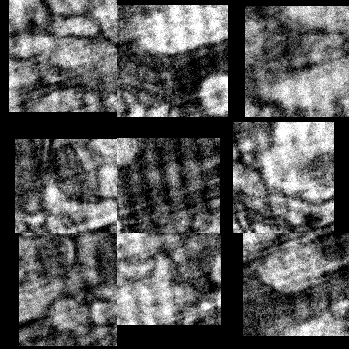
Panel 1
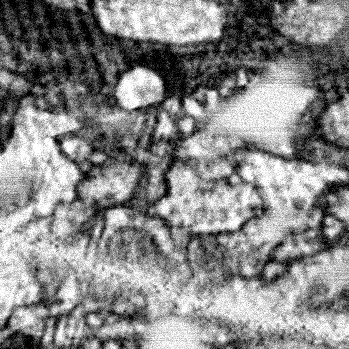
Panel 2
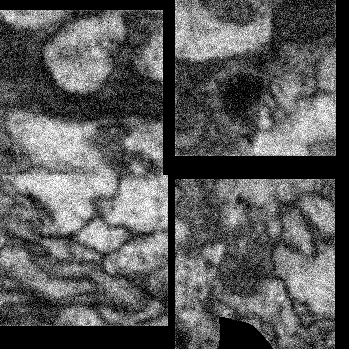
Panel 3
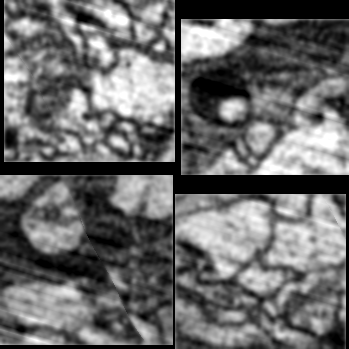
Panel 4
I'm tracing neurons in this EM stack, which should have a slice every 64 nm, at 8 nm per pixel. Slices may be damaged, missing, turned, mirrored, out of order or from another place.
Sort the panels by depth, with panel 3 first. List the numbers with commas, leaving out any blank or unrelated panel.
3, 4, 2, 1

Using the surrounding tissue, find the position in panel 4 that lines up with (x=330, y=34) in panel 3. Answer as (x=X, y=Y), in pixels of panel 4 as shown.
(x=290, y=69)

